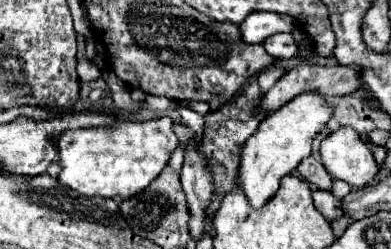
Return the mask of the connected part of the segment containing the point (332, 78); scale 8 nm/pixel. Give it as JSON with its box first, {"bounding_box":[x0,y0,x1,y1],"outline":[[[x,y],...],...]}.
{"bounding_box":[256,65,360,113],"outline":[[[298,65],[294,69],[290,69],[284,77],[278,79],[278,83],[262,97],[260,105],[256,107],[256,113],[274,113],[276,109],[280,109],[284,103],[288,103],[290,99],[294,99],[296,95],[304,93],[304,91],[316,91],[324,97],[334,97],[334,95],[346,95],[356,91],[358,85],[358,73],[360,67],[356,65],[336,65],[336,67],[324,67],[324,65]]]}

